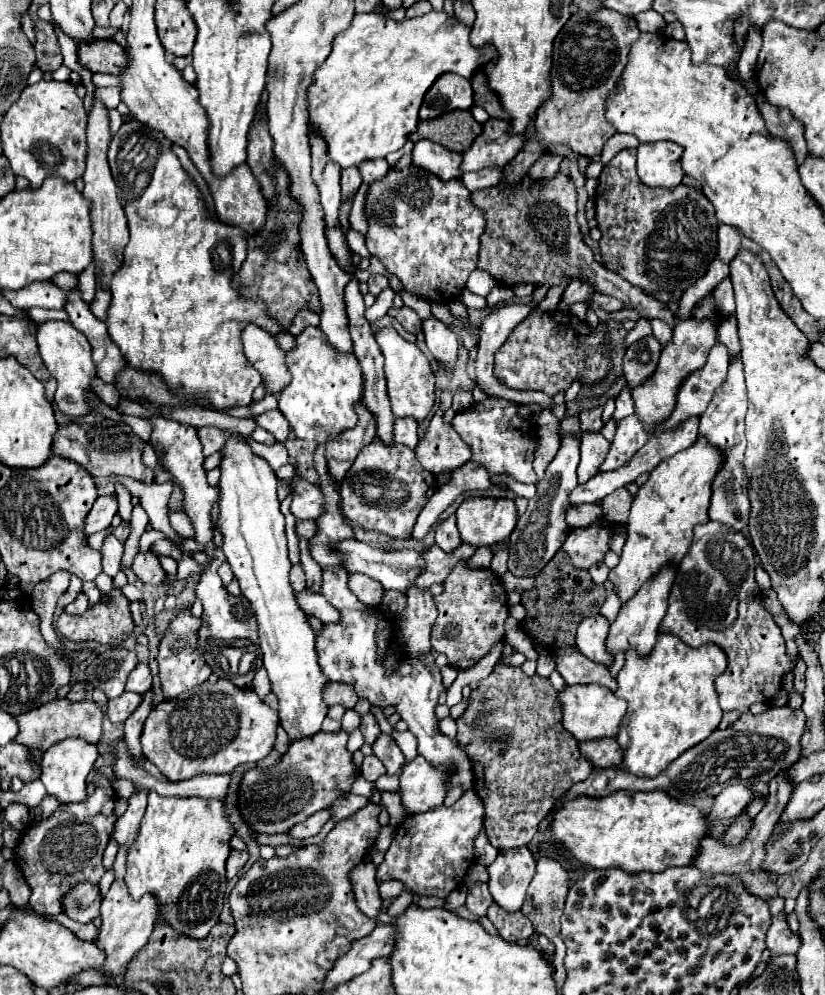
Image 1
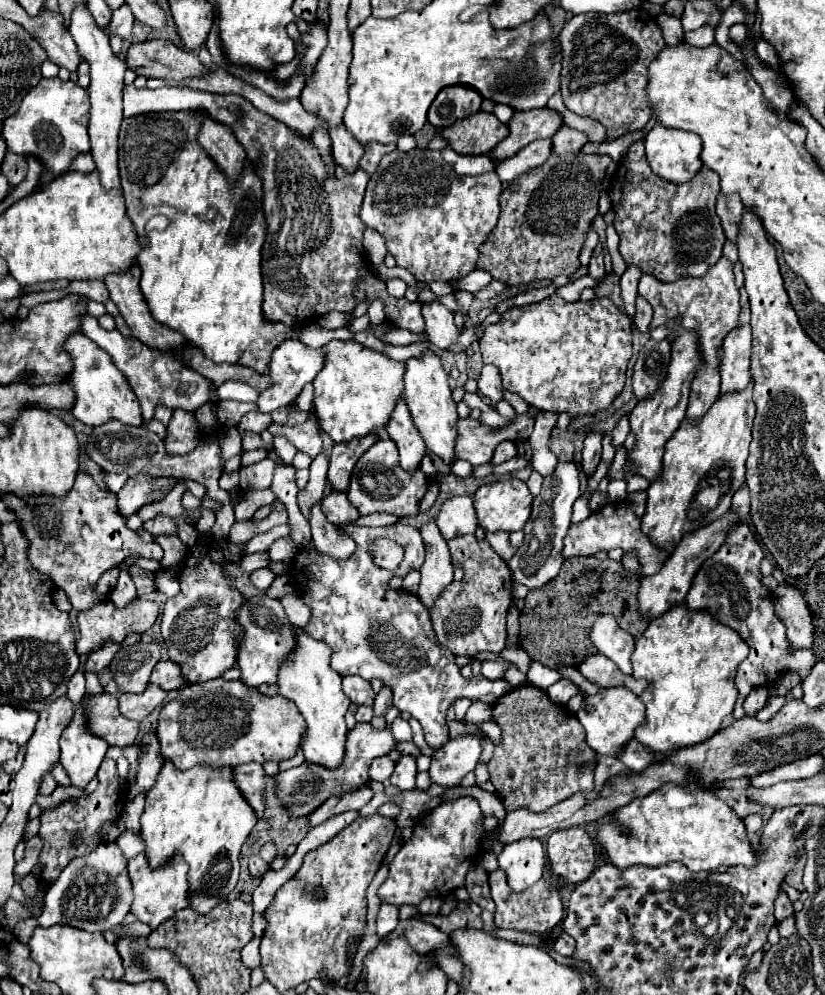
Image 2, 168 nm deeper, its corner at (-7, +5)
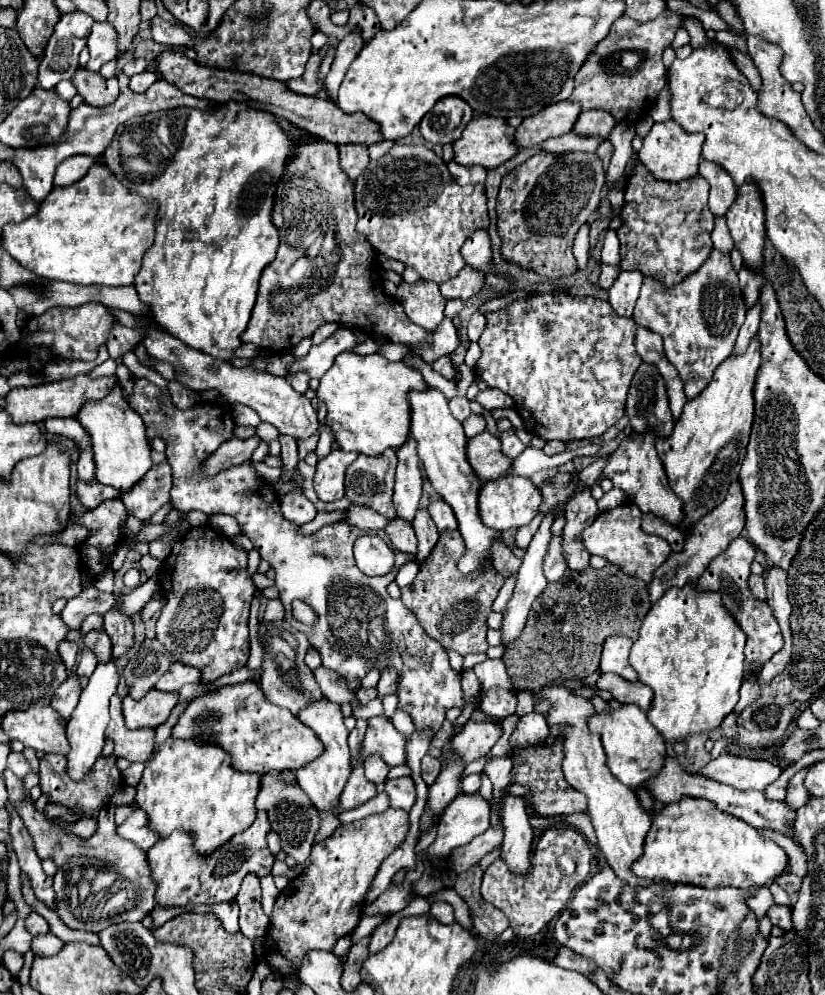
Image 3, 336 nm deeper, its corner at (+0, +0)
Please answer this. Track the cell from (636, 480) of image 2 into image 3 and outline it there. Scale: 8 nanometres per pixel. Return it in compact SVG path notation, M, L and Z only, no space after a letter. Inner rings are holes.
M612 488L610 492L606 492L606 494L598 500L598 508L600 508L600 510L612 510L612 508L620 506L620 504L626 502L626 500L628 500L628 496L626 496L624 490Z

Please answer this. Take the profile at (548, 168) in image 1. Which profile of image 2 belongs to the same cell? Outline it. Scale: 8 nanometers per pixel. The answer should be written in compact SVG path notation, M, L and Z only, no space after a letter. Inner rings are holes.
M563 125L555 137L553 137L553 153L577 153L581 151L581 147L589 143L589 137L587 133L579 131L579 129L573 129L569 125Z

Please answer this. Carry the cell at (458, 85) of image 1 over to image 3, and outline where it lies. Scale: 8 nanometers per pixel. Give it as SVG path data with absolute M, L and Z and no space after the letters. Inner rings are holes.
M456 96L440 98L436 106L420 122L422 136L432 144L452 144L460 138L464 126L472 120L472 108L468 102Z

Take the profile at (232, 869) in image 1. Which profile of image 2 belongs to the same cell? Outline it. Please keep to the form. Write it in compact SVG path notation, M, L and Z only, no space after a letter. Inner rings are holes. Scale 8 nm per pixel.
M251 855L251 859L249 859L249 873L251 873L251 877L261 879L267 871L269 871L269 865L259 855Z

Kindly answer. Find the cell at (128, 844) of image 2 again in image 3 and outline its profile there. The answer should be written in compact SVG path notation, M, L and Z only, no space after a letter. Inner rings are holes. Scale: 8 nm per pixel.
M138 808L130 814L130 818L118 826L118 836L124 840L130 840L132 844L136 844L140 850L148 850L150 846L154 846L158 842L156 834L152 834L148 830L148 822L144 822L144 812Z

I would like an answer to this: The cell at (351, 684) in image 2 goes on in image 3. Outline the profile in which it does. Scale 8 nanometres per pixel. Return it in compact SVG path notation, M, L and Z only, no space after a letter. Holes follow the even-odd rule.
M358 688L358 690L354 690L354 698L356 698L356 702L358 704L368 704L370 700L374 700L376 698L376 688Z

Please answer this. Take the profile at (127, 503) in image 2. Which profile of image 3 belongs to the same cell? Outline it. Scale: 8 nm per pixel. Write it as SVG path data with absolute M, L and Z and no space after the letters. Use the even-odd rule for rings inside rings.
M168 462L154 464L132 490L120 494L126 512L138 520L148 520L158 508L170 502L172 470Z

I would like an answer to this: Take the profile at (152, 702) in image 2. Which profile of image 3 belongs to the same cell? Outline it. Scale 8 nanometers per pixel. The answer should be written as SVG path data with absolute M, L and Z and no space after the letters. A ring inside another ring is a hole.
M150 690L144 698L132 700L126 696L122 700L122 714L126 720L128 728L156 728L164 724L176 706L178 694L172 692L160 692L160 690Z

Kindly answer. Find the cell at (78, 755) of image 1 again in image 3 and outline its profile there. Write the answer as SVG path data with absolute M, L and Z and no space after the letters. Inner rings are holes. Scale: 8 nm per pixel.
M114 662L98 664L94 674L90 676L86 688L82 688L80 702L78 702L76 710L72 712L70 722L66 724L66 738L70 742L70 752L66 754L66 772L74 782L80 782L90 772L92 764L96 762L96 758L100 756L100 752L104 748L104 730L110 722L108 702L110 702L112 694L116 692L118 678L120 676L118 676L118 670L116 670Z

